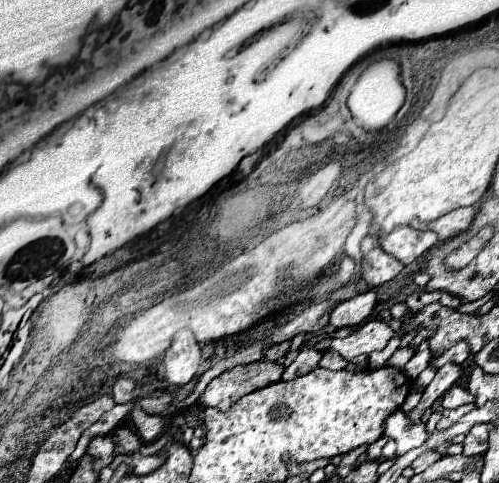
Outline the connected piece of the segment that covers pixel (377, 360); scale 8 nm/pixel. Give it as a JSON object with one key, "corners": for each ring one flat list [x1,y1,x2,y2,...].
{"corners":[[395,335,389,343,387,343,387,347,385,349,381,349,381,351,375,351,375,353,371,353,369,355,369,367,371,369,377,369,377,367,385,367,385,361,397,351,397,347,399,347,399,337]]}

